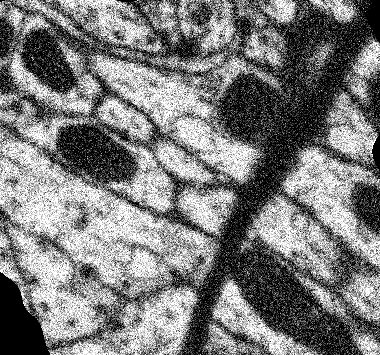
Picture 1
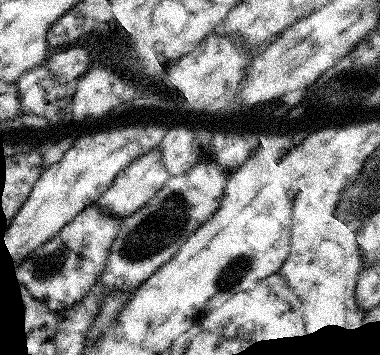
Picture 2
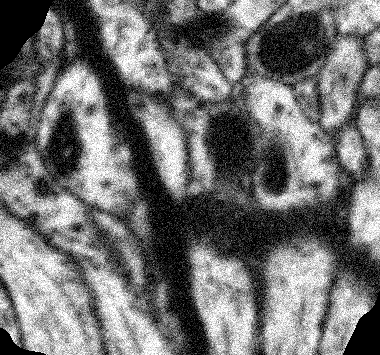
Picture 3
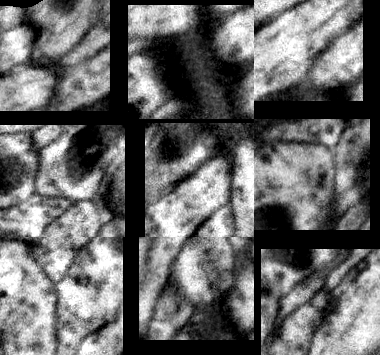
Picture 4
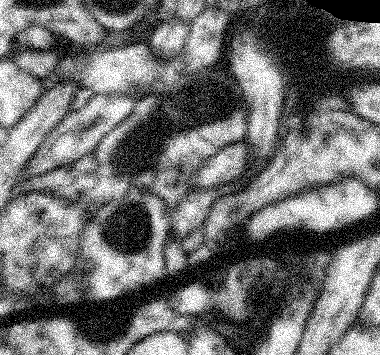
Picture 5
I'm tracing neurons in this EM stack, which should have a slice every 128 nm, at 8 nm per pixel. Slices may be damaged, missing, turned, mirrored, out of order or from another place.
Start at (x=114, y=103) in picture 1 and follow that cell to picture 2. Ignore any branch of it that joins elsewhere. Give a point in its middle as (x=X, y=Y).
(x=137, y=186)

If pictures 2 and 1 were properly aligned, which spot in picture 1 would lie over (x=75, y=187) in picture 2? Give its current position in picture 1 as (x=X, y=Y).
(x=127, y=84)

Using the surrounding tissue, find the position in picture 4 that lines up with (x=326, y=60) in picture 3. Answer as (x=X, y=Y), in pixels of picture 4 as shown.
(x=3, y=136)

